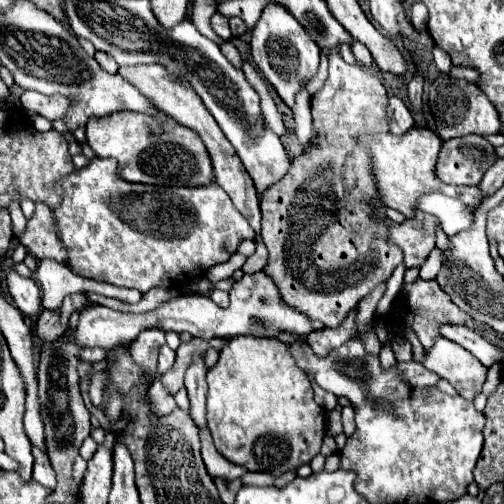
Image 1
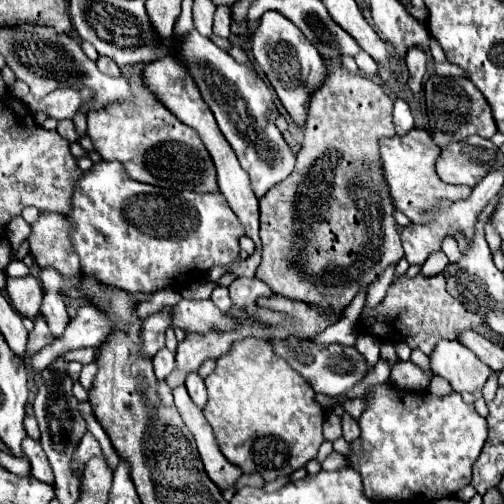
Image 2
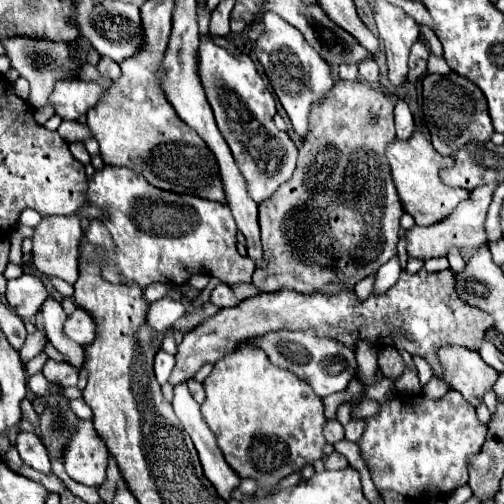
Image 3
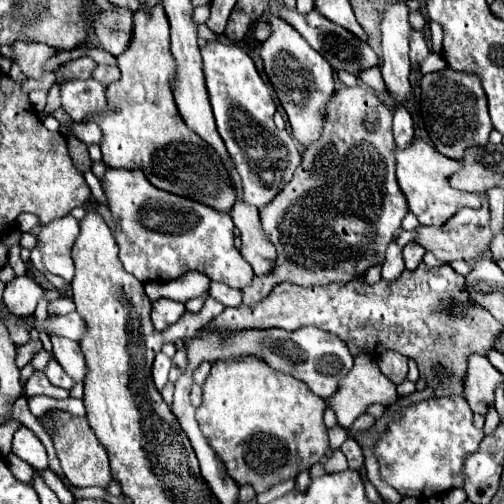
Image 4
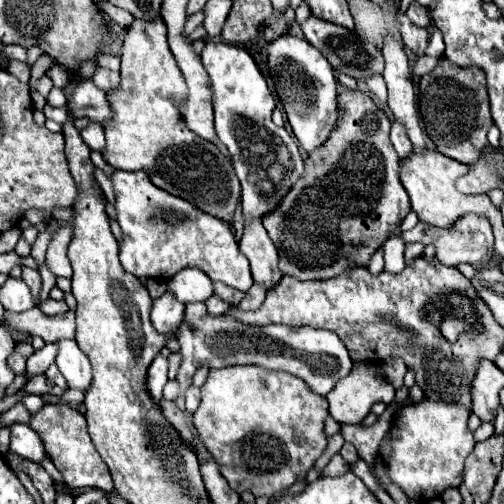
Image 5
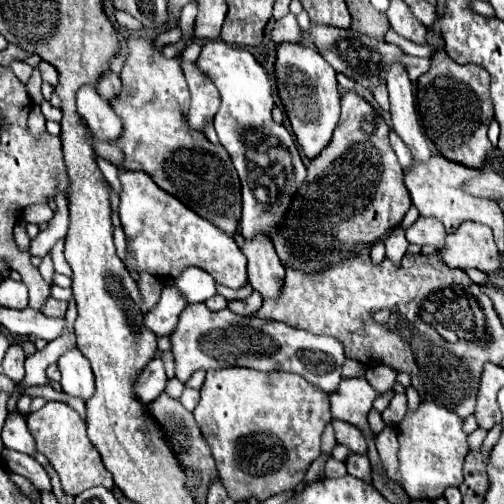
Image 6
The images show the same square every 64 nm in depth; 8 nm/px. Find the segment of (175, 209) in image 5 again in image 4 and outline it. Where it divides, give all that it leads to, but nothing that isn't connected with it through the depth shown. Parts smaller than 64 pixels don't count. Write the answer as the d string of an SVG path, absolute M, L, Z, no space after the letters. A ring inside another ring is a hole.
M108 168L100 184L112 210L120 262L142 284L170 282L186 272L202 272L210 280L238 290L252 282L252 266L234 246L234 224L228 212L216 212L196 200L158 190L146 180L142 170Z

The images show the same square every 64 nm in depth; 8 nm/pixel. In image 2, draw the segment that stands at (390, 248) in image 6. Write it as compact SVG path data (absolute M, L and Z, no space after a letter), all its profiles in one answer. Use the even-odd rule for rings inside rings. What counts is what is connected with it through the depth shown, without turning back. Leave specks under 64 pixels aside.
M394 266L388 268L388 270L368 288L368 294L366 294L366 308L372 308L374 304L380 304L380 302L382 302L382 298L386 296L388 286L392 284L392 278L394 278Z

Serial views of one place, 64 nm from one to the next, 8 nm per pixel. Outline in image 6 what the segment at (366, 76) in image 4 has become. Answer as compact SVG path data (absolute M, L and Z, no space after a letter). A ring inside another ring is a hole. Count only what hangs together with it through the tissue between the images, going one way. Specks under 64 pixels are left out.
M384 82L376 84L376 88L372 88L372 94L374 94L376 102L382 106L382 110L388 110L388 92L386 92L386 84L384 84Z

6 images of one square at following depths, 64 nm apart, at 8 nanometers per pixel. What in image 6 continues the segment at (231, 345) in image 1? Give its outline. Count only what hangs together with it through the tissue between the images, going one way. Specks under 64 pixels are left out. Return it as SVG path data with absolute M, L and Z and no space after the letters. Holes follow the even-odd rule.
M252 368L208 370L200 394L202 398L194 408L194 418L212 450L218 476L236 502L248 498L266 500L274 494L294 490L304 480L310 464L322 454L322 432L332 420L328 394L298 374L260 372Z

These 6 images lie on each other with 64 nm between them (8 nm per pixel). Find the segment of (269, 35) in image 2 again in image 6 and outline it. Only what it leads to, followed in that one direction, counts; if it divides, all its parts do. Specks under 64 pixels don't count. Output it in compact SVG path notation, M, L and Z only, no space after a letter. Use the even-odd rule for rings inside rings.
M282 42L276 46L276 86L280 100L286 108L294 136L308 158L314 158L332 138L340 118L340 92L336 72L330 64L310 46L296 42Z

